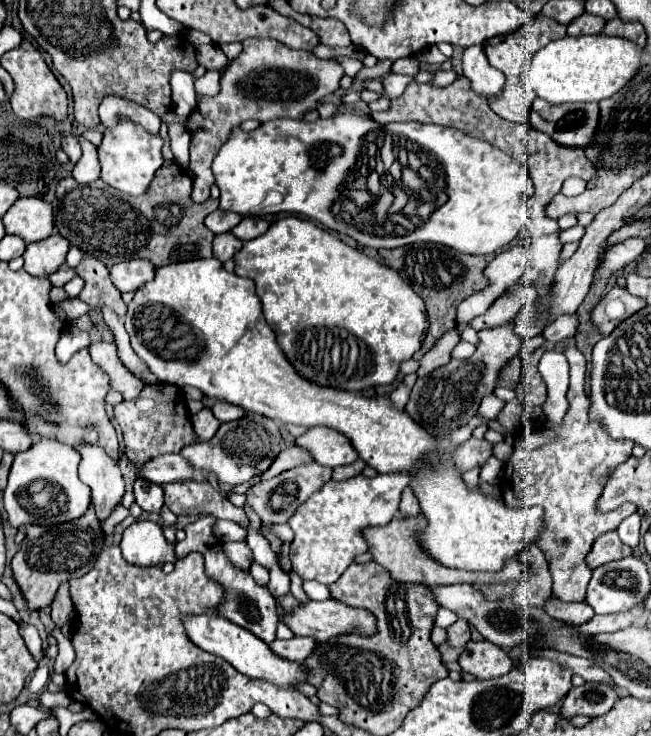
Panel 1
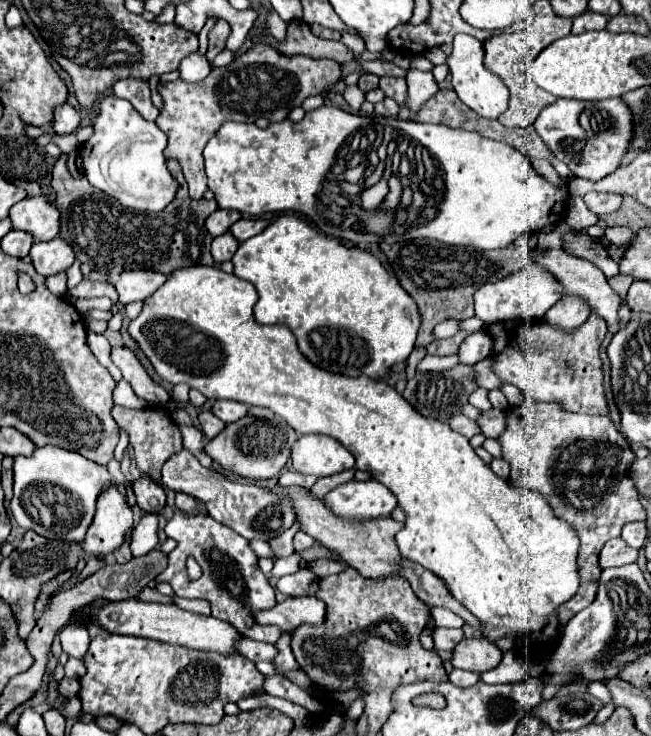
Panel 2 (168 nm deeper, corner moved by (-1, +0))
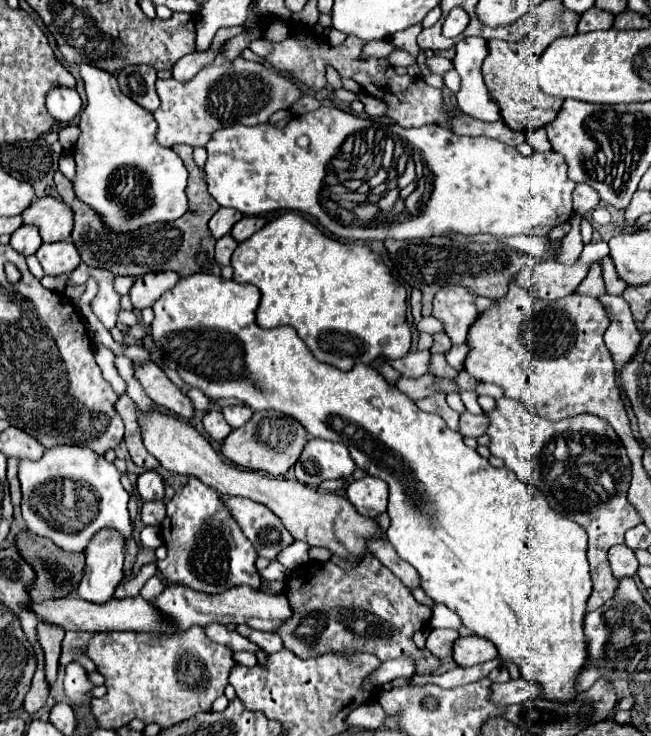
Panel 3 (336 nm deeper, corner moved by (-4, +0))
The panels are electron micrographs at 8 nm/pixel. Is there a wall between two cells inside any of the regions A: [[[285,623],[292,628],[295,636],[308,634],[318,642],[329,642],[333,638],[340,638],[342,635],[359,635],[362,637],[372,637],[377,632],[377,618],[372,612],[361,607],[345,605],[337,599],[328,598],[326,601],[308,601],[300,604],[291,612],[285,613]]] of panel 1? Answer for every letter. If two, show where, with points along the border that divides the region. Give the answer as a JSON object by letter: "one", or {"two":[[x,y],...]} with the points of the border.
{"A":"one"}

